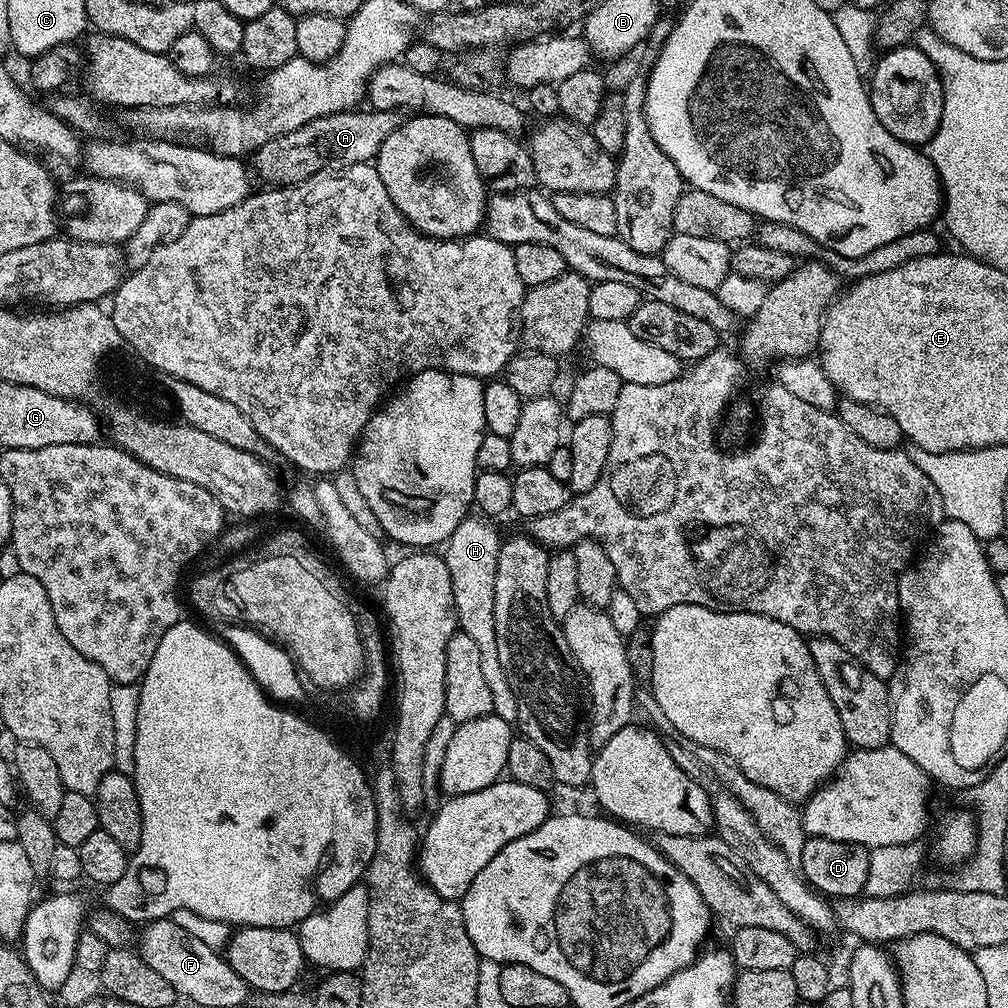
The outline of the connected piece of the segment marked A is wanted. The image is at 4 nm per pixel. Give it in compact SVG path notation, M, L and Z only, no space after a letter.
M360 111L314 118L314 122L306 122L306 126L298 126L298 130L290 130L290 134L282 134L266 142L250 156L250 168L255 179L265 180L268 186L287 186L302 182L319 172L341 172L343 168L355 164L375 161L378 150L382 150L382 142L386 142L386 138L398 130L402 116L399 111Z

